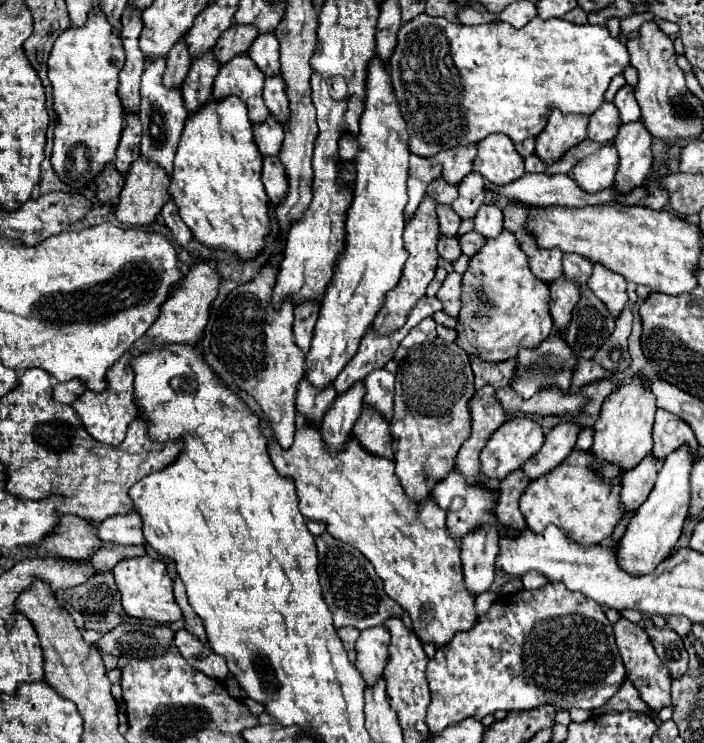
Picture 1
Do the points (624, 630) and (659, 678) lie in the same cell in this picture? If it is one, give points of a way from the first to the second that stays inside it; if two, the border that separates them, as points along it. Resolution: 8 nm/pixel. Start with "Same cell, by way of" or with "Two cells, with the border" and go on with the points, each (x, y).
Same cell, by way of (643, 669)

